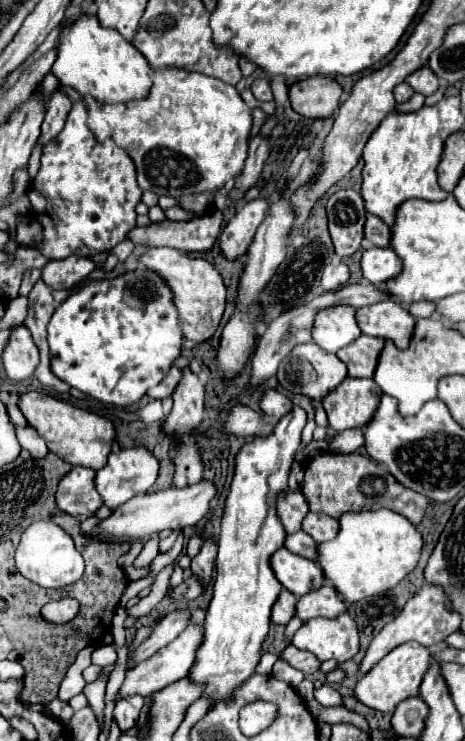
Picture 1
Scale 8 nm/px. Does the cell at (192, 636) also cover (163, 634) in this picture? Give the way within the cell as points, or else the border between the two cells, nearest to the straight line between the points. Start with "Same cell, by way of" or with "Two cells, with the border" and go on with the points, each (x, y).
Two cells, with the border (128, 668), (137, 666), (140, 662), (144, 662), (144, 660), (149, 660), (150, 656), (171, 644), (190, 623)

